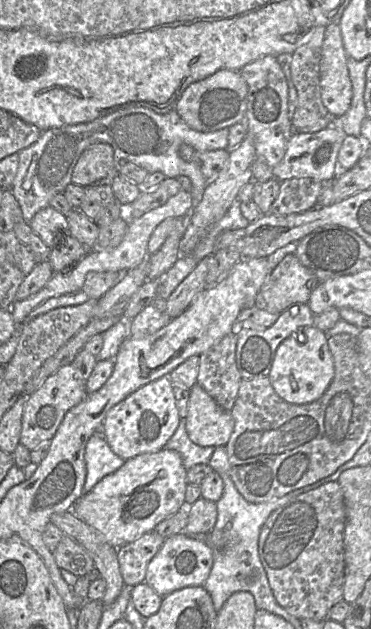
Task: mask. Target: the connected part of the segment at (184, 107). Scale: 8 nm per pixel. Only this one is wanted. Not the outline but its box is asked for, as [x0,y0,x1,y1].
[175,69,248,132]

